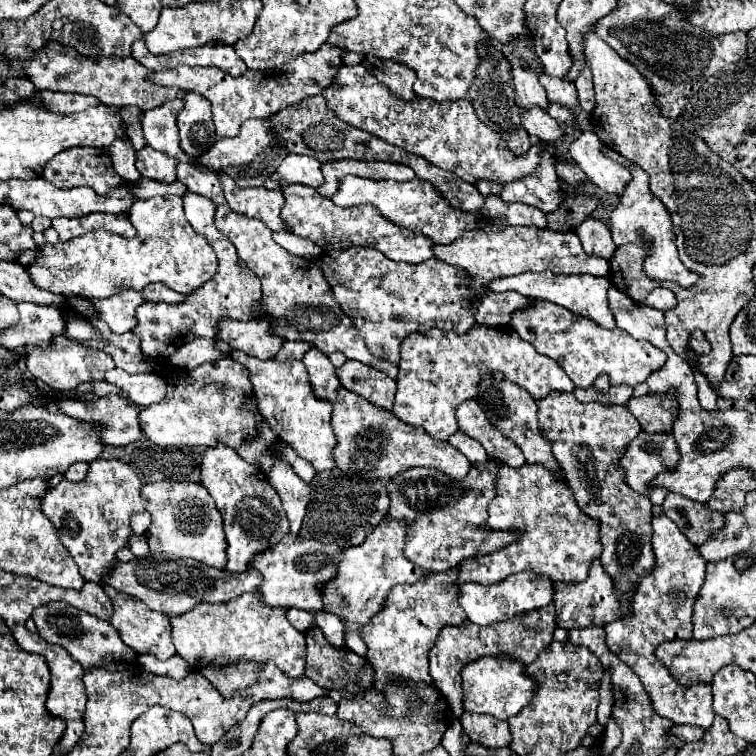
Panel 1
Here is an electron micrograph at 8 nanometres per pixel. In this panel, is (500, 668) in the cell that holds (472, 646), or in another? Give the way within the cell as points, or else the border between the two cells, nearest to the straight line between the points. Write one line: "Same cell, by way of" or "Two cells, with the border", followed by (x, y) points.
Two cells, with the border (462, 689), (461, 671), (463, 667), (478, 658), (484, 656), (505, 656), (506, 658), (518, 659), (526, 666)

